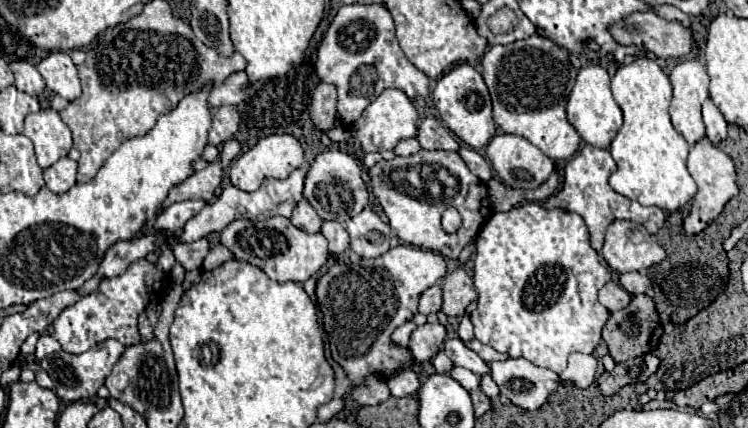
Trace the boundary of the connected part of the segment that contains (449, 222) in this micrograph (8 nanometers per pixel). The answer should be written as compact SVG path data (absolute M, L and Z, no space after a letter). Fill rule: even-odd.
M447 208L447 212L442 214L443 229L446 232L453 233L459 228L459 214L455 212L455 208Z

